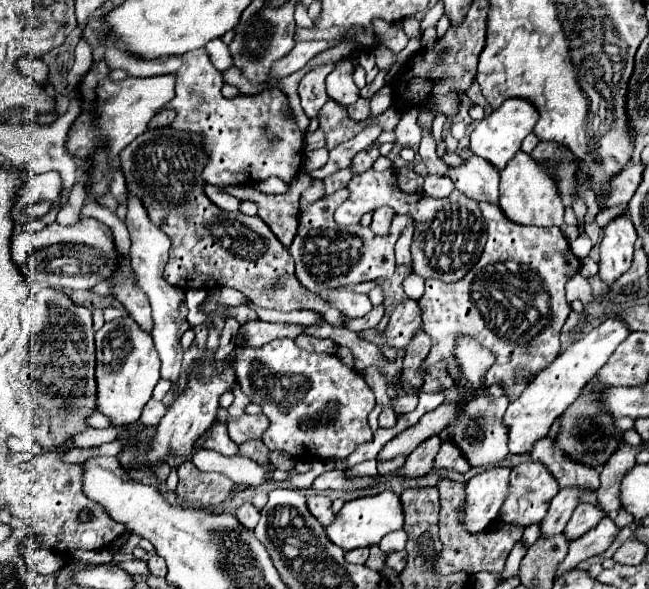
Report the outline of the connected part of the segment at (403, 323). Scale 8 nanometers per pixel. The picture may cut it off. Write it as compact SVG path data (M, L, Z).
M405 301L395 307L395 313L391 313L389 327L383 335L377 335L377 331L371 329L363 331L361 337L375 345L389 343L393 347L405 347L419 329L421 329L421 311L415 301Z

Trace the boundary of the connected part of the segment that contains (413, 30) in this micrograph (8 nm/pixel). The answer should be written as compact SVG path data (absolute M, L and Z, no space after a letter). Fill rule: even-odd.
M408 17L402 20L402 27L406 35L411 38L419 38L421 36L421 25L420 21L414 17Z

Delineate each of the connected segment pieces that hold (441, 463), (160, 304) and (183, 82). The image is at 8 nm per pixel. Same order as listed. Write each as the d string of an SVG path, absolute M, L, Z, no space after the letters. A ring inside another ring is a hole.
M443 443L435 457L435 469L467 473L469 463L465 463L465 459L461 459L461 453L457 451L457 447L453 447L453 443Z
M129 197L129 211L125 217L125 225L127 225L127 229L131 233L131 241L133 241L131 267L133 267L133 273L137 275L139 287L147 293L147 297L151 301L151 309L153 309L155 327L153 327L151 337L153 337L155 349L161 359L161 377L169 379L171 383L177 383L179 373L181 373L181 361L183 361L181 335L189 329L189 323L179 313L179 307L185 301L185 293L177 287L169 287L169 283L165 283L165 279L163 279L163 267L167 265L167 259L169 259L171 241L161 229L157 229L153 225L153 221L147 215L147 209L143 207L143 203L137 197Z
M105 39L105 63L109 69L125 69L131 77L175 75L175 97L165 109L175 111L173 129L203 135L203 149L209 157L201 177L209 185L243 185L257 183L269 177L291 181L303 165L303 139L297 123L285 117L287 97L279 89L267 89L259 95L225 98L221 95L223 75L213 67L205 49L185 53L185 59L155 59L139 61L115 47L115 39ZM271 137L277 137L273 143Z

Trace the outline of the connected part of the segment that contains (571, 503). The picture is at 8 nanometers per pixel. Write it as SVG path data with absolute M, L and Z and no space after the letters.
M569 487L553 497L551 507L541 521L541 537L555 537L563 533L569 515L573 513L573 507L577 507L577 499L581 493L583 491L577 491L577 487Z

